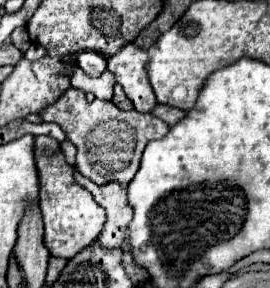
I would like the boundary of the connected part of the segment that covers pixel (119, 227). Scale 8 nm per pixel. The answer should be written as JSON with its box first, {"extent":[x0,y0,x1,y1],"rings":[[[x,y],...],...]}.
{"extent":[94,184,134,248],"rings":[[[106,184],[106,186],[100,186],[100,194],[94,198],[98,204],[102,204],[108,216],[104,230],[98,236],[100,244],[106,248],[122,246],[124,232],[134,216],[134,208],[130,208],[126,200],[126,188],[122,184]]]}

